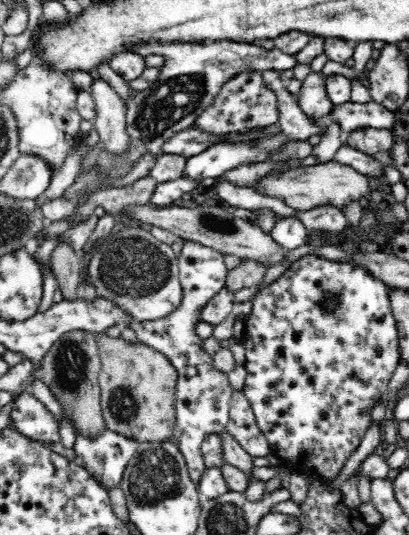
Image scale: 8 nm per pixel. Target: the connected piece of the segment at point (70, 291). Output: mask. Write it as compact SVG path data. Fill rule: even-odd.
M60 238L52 251L51 265L59 283L62 299L73 302L77 299L77 287L82 281L80 259L66 238Z

